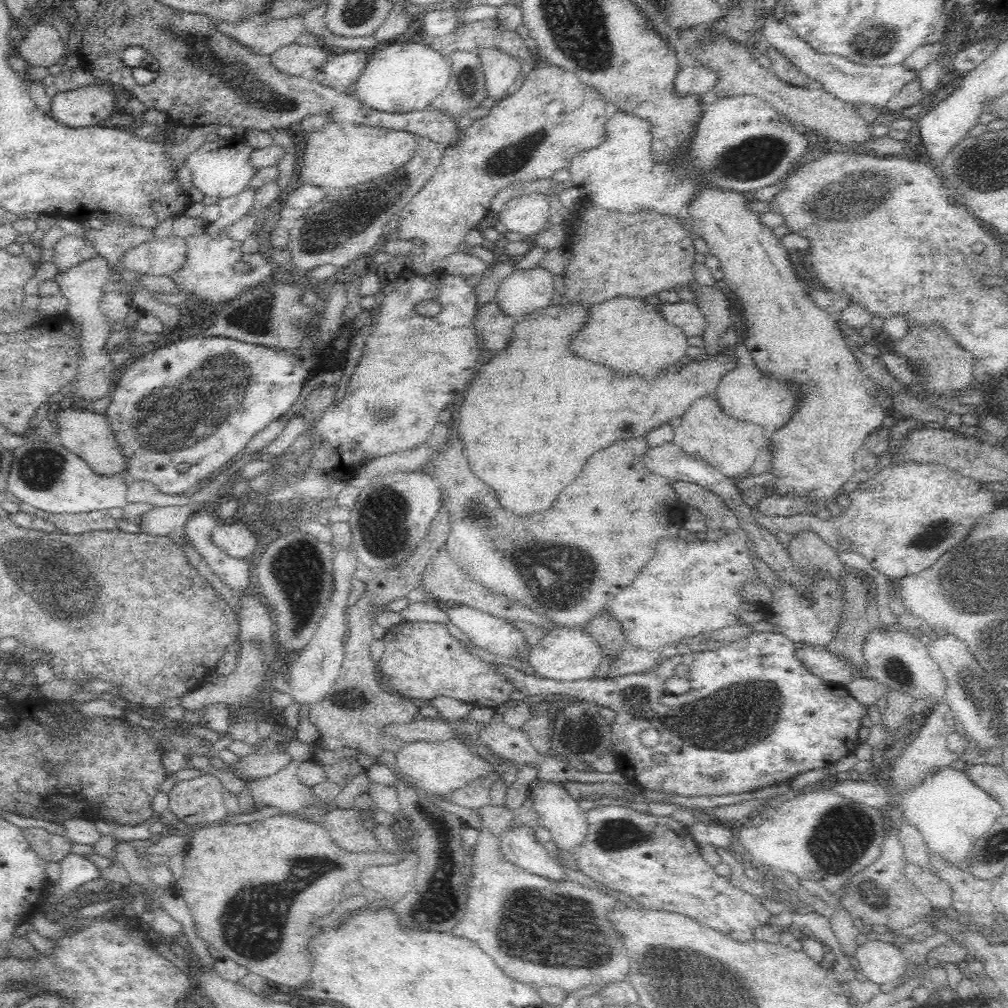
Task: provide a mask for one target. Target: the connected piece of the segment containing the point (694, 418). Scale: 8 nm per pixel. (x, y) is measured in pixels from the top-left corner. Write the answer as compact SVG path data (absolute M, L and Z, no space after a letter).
M712 397L694 402L681 418L680 426L675 428L673 443L684 453L702 458L725 478L732 480L750 470L768 442L769 433L762 426L729 418Z

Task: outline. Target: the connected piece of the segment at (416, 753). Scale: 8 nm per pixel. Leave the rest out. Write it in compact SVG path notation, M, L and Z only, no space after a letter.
M459 736L431 743L428 741L409 742L395 754L398 768L422 791L434 794L438 798L447 798L451 792L462 788L476 778L490 776L494 761L483 760L474 756L468 748L459 741Z

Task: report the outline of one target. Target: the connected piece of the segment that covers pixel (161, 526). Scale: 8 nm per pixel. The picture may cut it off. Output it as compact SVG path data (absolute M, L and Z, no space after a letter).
M200 505L152 507L138 518L138 526L144 531L142 534L160 537L170 536L171 533L182 530L188 516L196 510L200 510Z

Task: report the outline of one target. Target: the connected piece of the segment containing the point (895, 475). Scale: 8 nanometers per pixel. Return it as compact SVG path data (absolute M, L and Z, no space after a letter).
M893 462L870 480L858 484L857 488L850 492L850 505L844 508L839 516L830 516L824 520L818 518L816 512L770 516L751 509L751 513L760 525L776 536L779 531L786 533L790 538L796 538L798 534L804 532L812 532L839 552L842 544L849 544L846 551L861 555L880 574L890 579L898 579L930 568L940 556L944 556L950 548L954 548L968 536L972 524L976 524L980 516L992 512L998 506L998 502L994 502L994 492L984 489L984 485L982 481L967 478L959 472L935 463Z

